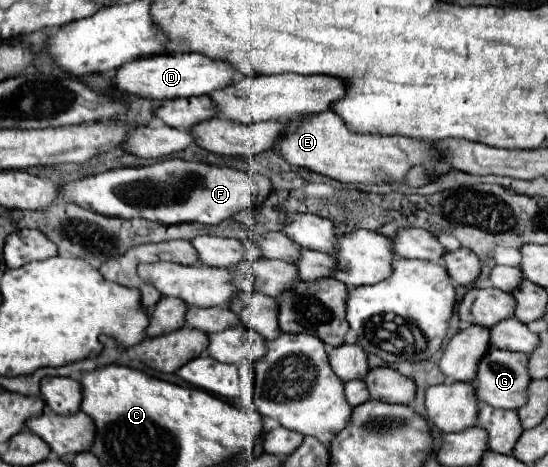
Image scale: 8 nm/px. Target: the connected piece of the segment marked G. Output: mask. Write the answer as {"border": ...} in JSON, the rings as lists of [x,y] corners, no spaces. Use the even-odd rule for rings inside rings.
{"border":[[[492,348],[480,362],[478,368],[478,378],[476,378],[476,396],[480,402],[486,402],[494,408],[514,408],[524,406],[526,398],[526,388],[530,382],[528,374],[528,356],[522,352],[510,352],[510,350],[500,350]]]}

